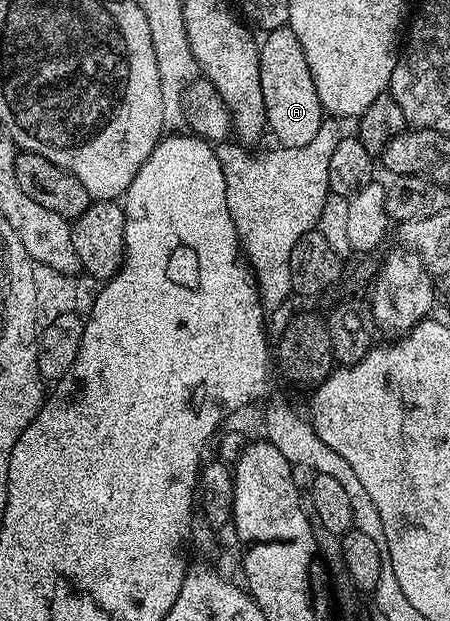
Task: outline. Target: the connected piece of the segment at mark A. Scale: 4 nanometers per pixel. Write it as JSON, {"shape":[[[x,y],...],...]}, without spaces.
{"shape":[[[289,27],[272,29],[262,38],[259,46],[259,74],[261,75],[261,95],[265,99],[265,115],[267,129],[276,137],[278,144],[285,148],[305,147],[313,143],[313,135],[323,127],[325,110],[317,95],[317,87],[313,83],[313,75],[309,71],[309,63],[305,59],[305,51],[301,51],[301,43],[297,35]]]}

